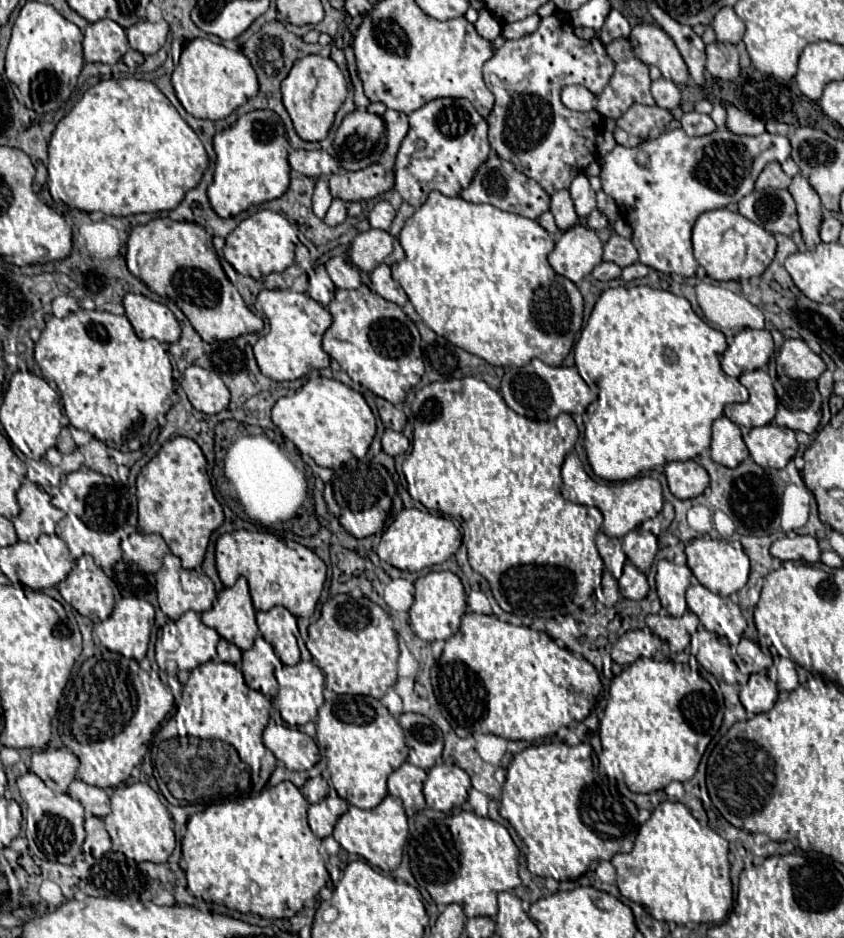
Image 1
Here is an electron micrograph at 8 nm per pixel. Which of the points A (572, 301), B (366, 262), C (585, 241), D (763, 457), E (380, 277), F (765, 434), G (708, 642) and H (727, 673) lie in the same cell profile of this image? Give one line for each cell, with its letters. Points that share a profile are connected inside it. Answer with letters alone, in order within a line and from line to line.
A
B
C
D F
E
G H

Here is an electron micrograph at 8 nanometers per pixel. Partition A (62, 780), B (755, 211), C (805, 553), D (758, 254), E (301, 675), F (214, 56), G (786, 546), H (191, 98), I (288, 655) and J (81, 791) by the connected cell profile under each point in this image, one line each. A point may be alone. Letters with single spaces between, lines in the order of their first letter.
A
B
C G
D
E
F H
I
J

